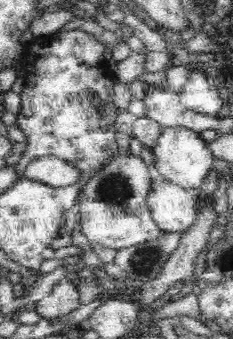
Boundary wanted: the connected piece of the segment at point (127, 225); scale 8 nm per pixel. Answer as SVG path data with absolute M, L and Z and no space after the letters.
M115 149L105 161L95 167L87 181L79 189L75 203L79 207L79 229L89 241L99 243L105 249L117 252L133 245L155 241L163 234L152 216L148 197L156 179L152 166L147 165L141 156L133 155L130 150Z

